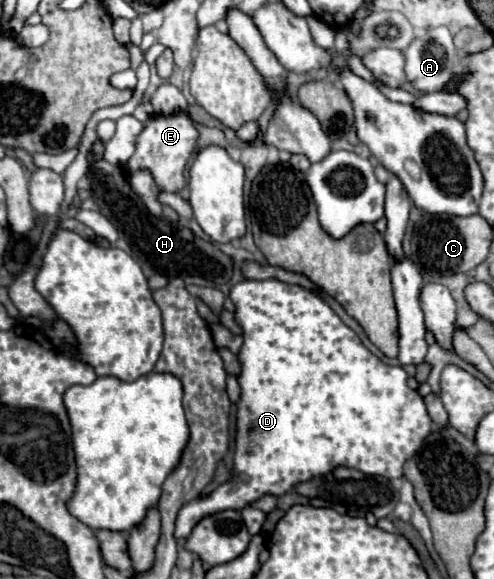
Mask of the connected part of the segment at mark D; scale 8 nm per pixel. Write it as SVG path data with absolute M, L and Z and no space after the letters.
M244 279L230 289L230 299L236 309L234 319L242 327L234 471L230 481L180 509L174 537L188 537L204 515L226 509L240 511L264 495L280 497L296 483L326 475L340 465L386 479L402 477L406 459L420 449L432 427L422 397L406 383L406 371L402 367L384 365L316 293L306 291L300 285L288 285L278 279Z

